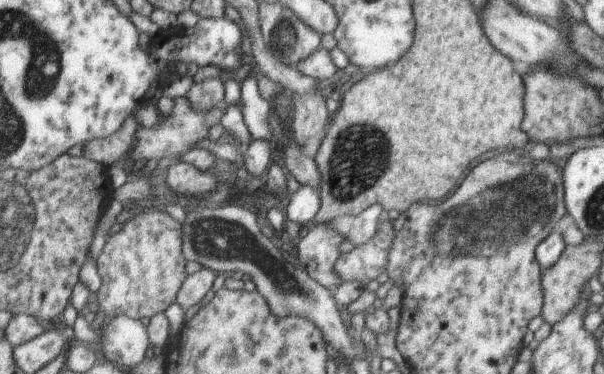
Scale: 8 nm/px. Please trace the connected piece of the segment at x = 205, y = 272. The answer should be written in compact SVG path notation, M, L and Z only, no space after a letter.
M203 267L202 270L195 272L193 275L188 275L178 291L175 303L179 304L185 312L192 306L197 306L204 296L210 290L213 290L218 275L219 272L208 267Z

